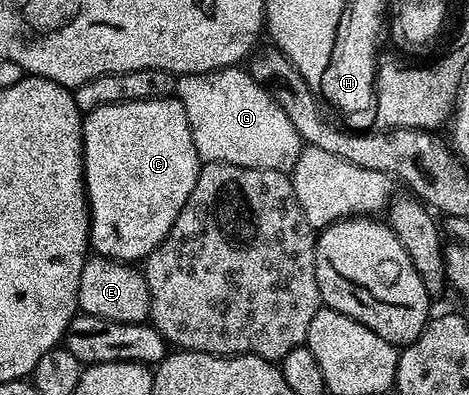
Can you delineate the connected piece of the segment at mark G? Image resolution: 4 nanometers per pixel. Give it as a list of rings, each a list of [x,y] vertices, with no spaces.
[[[241,66],[176,77],[175,96],[187,110],[197,157],[206,164],[230,164],[288,173],[303,143],[274,93]]]

